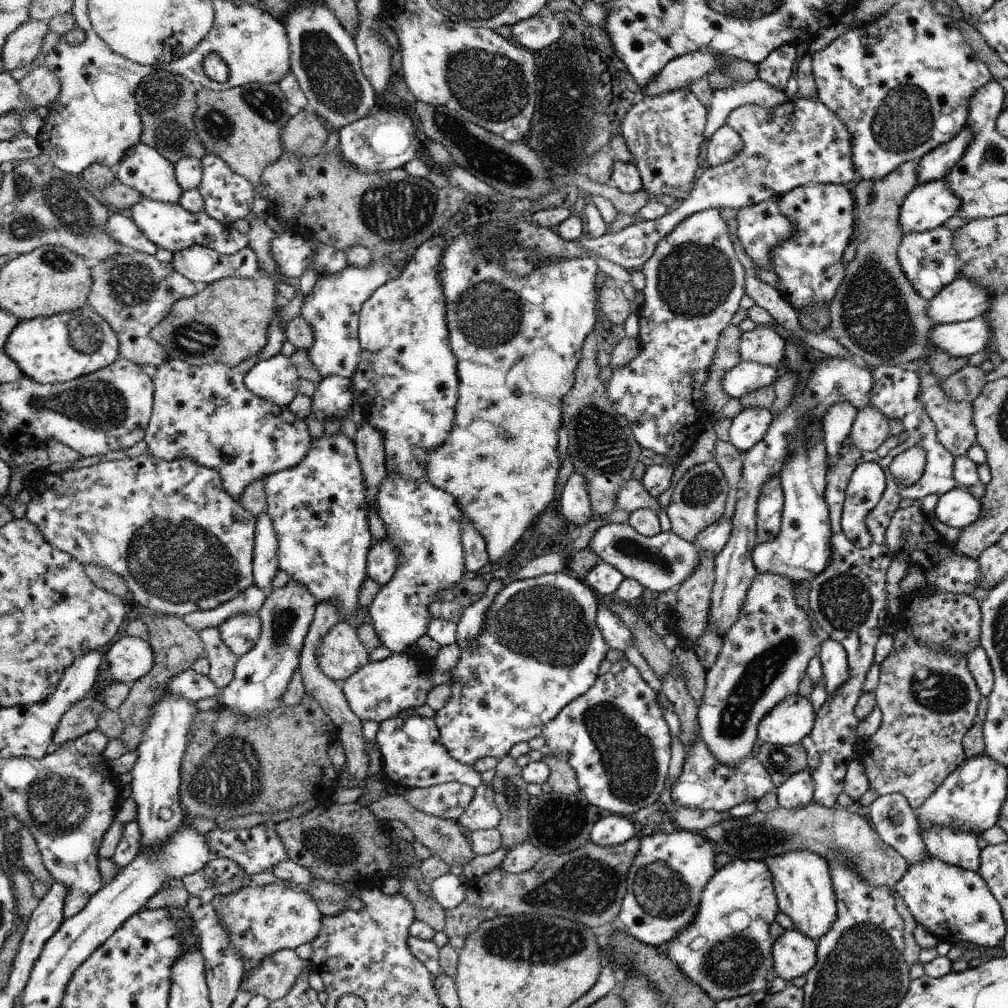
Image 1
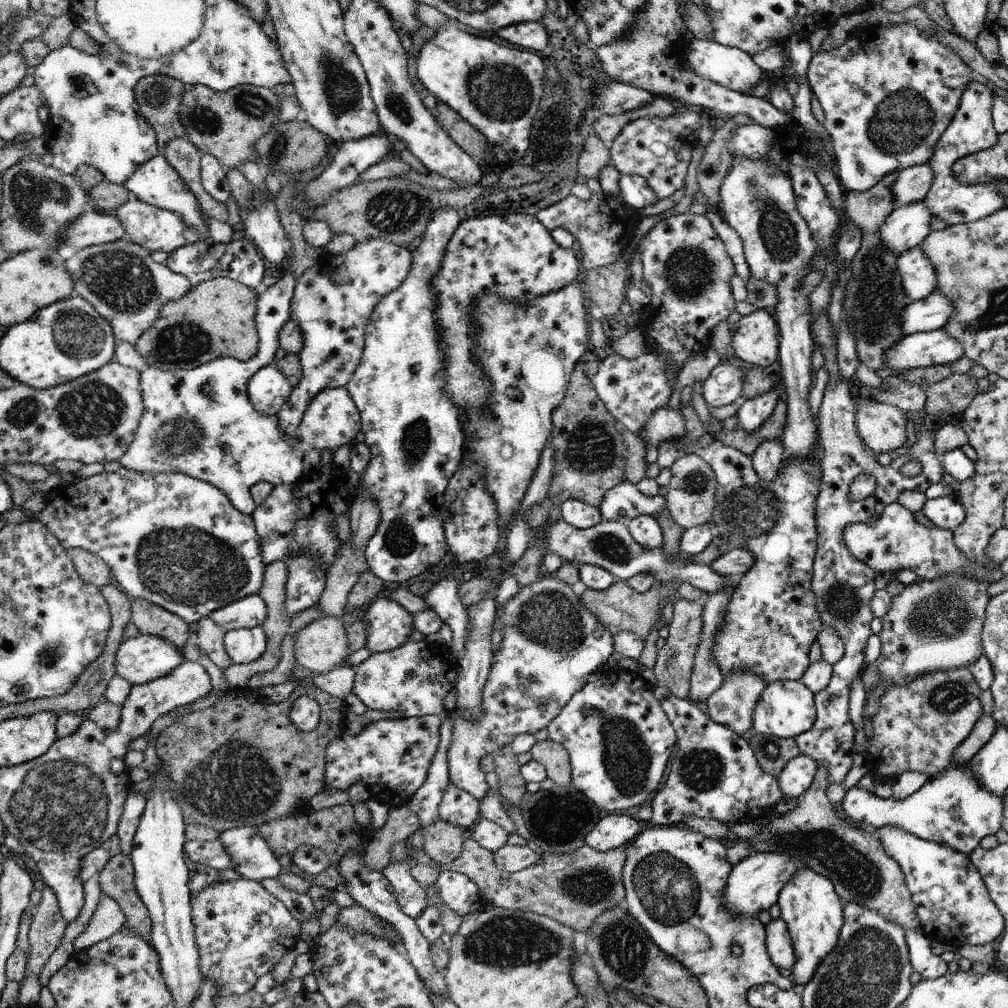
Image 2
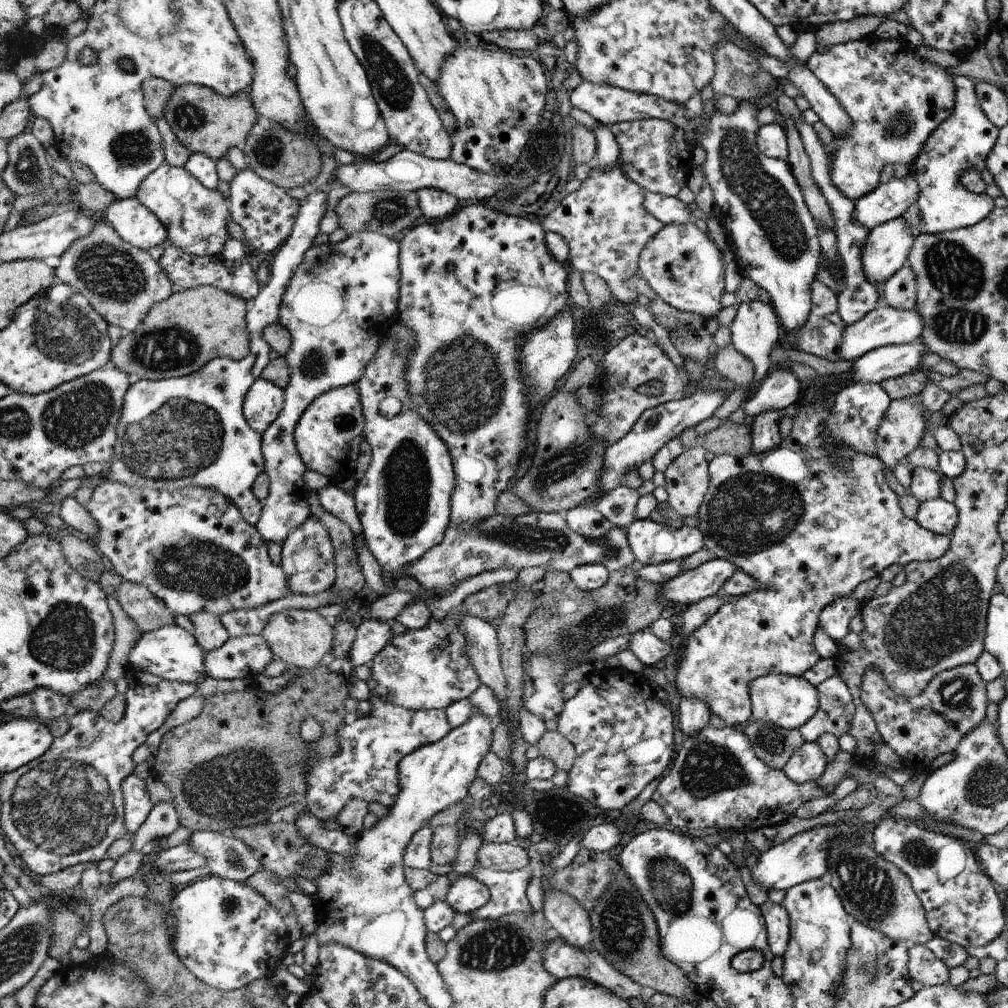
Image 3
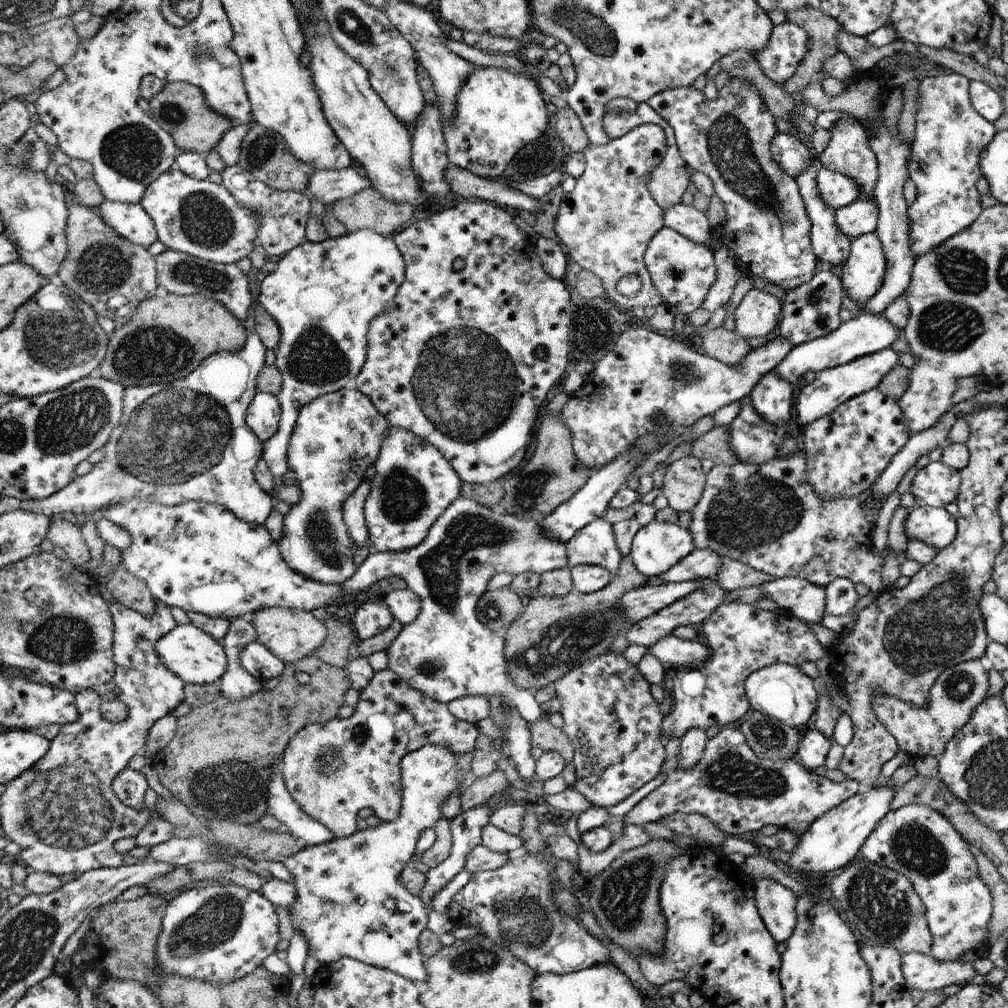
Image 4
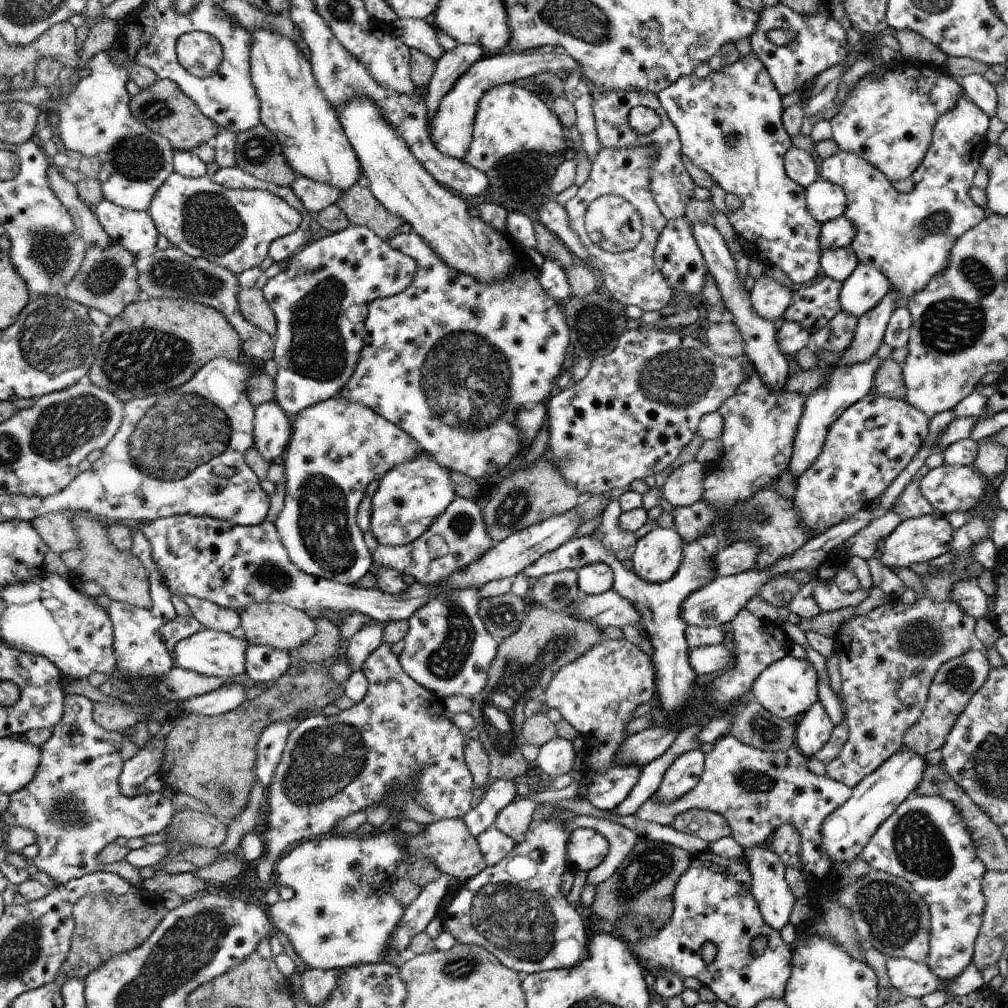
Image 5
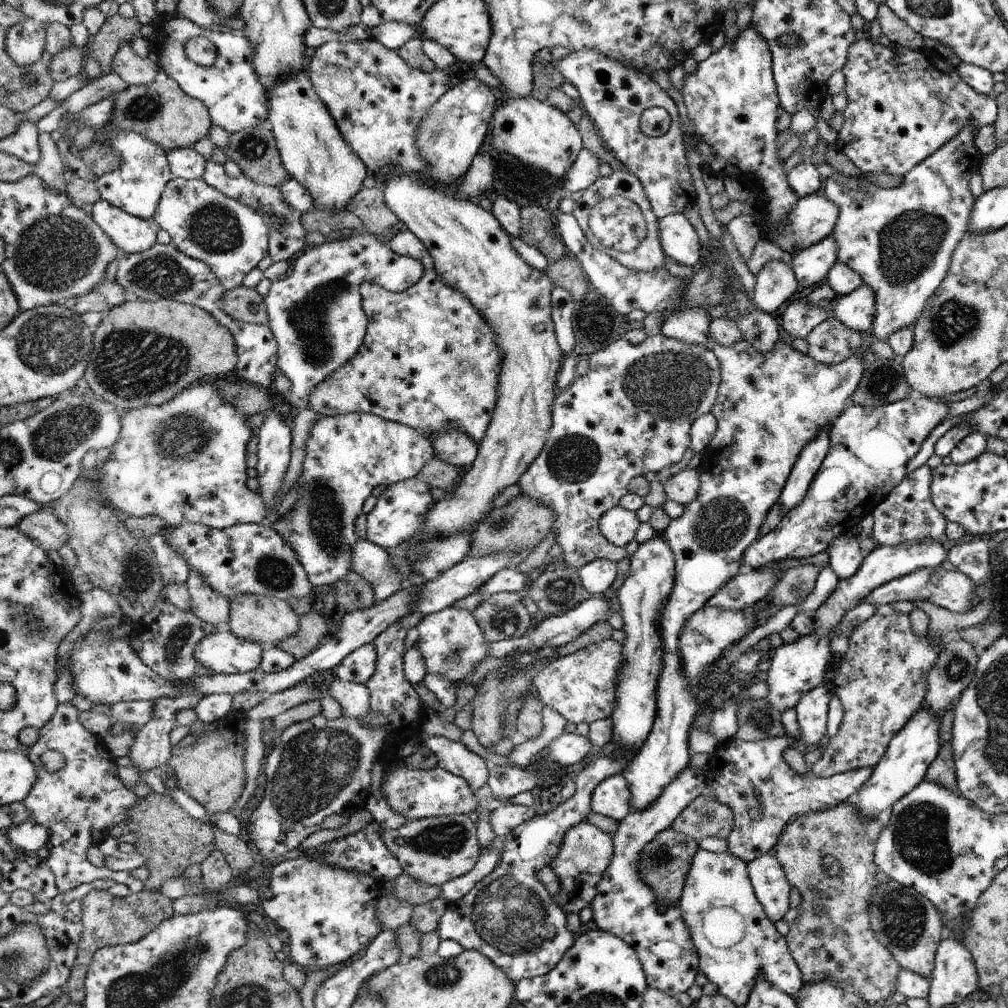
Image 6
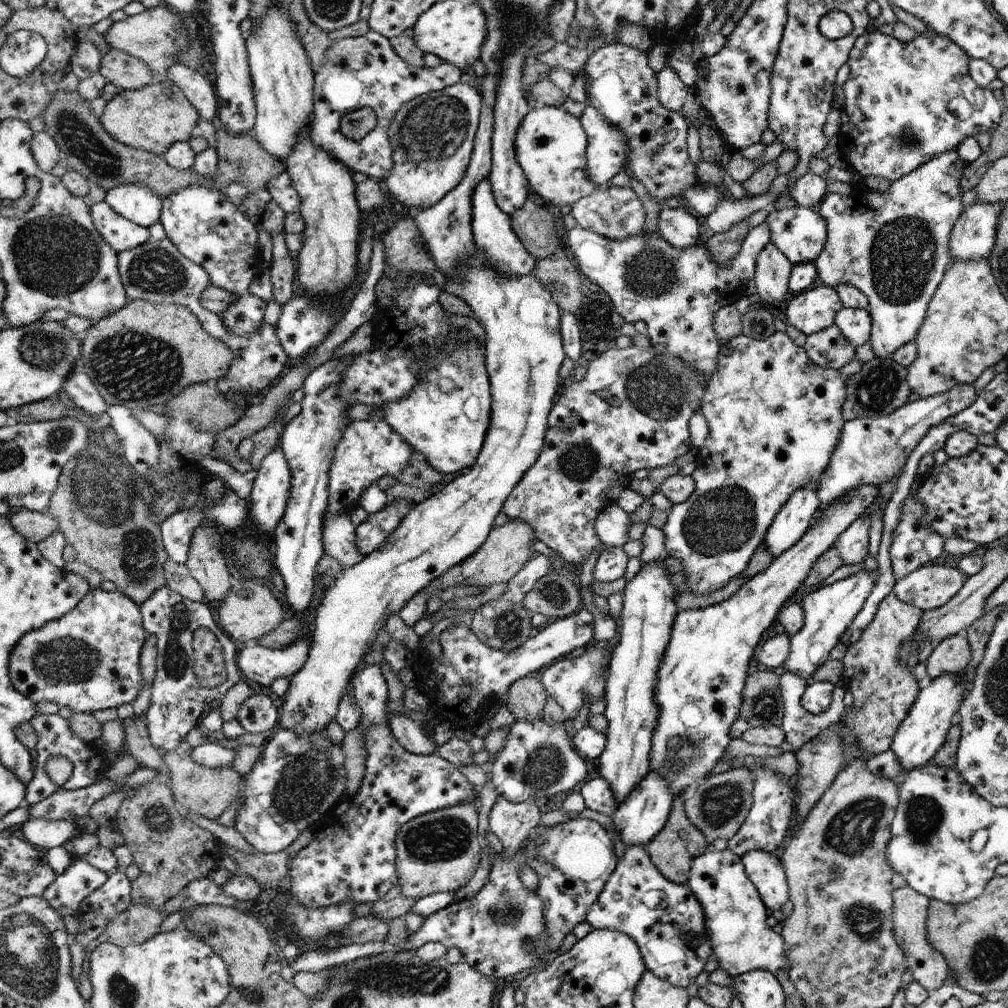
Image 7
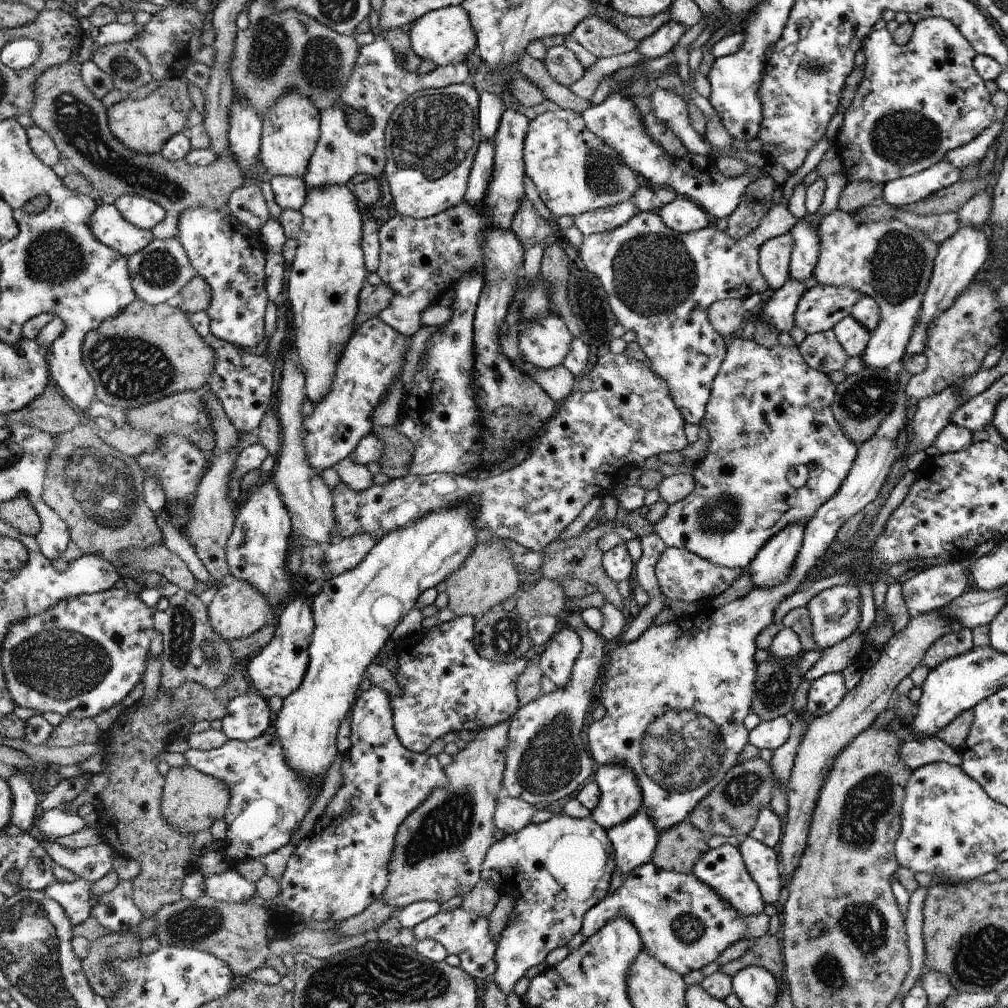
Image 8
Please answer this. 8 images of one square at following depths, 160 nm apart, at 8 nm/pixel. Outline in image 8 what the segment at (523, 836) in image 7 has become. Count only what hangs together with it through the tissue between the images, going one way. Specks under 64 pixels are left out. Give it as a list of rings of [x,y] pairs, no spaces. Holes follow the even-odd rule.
[[[505,794],[504,798],[499,800],[495,821],[506,835],[513,835],[530,824],[535,810],[536,807],[529,802]]]

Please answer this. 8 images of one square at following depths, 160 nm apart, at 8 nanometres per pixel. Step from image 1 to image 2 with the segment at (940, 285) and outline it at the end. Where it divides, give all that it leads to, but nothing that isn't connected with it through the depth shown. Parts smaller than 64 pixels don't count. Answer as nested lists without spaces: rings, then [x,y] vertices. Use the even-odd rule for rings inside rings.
[[[921,244],[897,258],[901,287],[909,302],[930,296],[936,289],[936,271],[921,249]]]

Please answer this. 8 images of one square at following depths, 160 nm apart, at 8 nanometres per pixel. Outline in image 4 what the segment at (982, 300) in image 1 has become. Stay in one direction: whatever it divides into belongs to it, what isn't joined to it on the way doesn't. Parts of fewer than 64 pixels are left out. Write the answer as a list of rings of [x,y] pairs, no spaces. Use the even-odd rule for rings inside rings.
[[[862,312],[860,316],[841,323],[837,329],[826,336],[801,342],[792,347],[792,350],[775,369],[782,378],[794,384],[805,372],[816,371],[818,373],[824,369],[850,362],[855,358],[887,349],[899,334],[900,331],[883,314],[873,315]]]

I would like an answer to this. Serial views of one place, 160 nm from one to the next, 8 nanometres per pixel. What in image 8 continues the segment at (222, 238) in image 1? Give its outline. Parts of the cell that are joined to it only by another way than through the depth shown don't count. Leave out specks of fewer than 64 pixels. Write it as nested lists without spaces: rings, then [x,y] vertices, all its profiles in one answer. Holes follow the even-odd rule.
[[[101,203],[91,216],[91,231],[96,240],[125,257],[135,255],[146,248],[154,238],[152,231],[136,228],[124,220],[122,213],[113,204]]]

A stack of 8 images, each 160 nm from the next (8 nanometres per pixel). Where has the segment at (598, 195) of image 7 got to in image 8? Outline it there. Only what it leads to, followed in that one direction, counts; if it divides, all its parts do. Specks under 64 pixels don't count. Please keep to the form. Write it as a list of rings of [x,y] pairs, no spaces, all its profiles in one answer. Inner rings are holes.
[[[624,201],[614,208],[603,208],[598,211],[588,211],[584,215],[574,217],[574,225],[584,237],[594,233],[614,230],[634,218],[640,212],[633,201]]]

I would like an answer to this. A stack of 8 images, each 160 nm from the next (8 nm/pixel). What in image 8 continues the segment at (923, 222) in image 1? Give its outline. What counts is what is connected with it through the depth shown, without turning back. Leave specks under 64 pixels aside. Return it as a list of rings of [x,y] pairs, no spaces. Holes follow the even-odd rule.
[[[851,314],[838,322],[833,331],[849,358],[863,356],[863,352],[868,346],[871,332],[864,328]]]

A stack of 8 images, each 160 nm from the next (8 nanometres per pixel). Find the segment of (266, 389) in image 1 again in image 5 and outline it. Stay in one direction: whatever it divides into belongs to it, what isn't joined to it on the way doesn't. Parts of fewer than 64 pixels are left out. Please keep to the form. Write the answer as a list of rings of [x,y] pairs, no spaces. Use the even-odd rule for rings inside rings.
[[[274,400],[255,408],[255,447],[264,460],[280,461],[292,439],[292,419]]]

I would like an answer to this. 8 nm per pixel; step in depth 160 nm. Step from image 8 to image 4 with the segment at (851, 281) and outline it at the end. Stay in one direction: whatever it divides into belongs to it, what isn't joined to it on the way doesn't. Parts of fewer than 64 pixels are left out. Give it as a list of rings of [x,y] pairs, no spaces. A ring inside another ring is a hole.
[[[946,72],[925,78],[919,86],[919,109],[911,146],[910,178],[917,188],[914,202],[907,206],[909,247],[914,260],[927,255],[933,248],[968,228],[983,211],[976,182],[983,176],[979,160],[984,147],[994,138],[994,123],[982,118],[971,103],[969,79],[958,73]],[[853,116],[844,119],[833,129],[830,129],[832,138],[825,150],[817,155],[817,163],[828,170],[842,173],[855,180],[860,189],[860,198],[864,201],[874,198],[875,187],[879,180],[879,170],[876,155],[869,145],[869,136],[866,128]]]

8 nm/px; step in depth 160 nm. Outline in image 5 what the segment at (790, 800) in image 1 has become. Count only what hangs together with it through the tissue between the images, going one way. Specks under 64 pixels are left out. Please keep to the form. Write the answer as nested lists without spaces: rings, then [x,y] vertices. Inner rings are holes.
[[[816,701],[812,706],[804,713],[798,720],[795,721],[797,725],[797,731],[795,734],[794,746],[800,748],[804,753],[804,756],[813,757],[820,748],[828,742],[831,732],[833,731],[834,725],[830,720],[830,717],[826,713],[824,706],[820,701]]]

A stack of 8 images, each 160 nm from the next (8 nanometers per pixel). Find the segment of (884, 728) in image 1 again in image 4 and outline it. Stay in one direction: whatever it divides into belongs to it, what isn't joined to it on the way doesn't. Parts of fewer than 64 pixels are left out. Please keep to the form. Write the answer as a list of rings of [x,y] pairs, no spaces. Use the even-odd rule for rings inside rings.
[[[979,658],[956,664],[938,675],[927,693],[924,706],[915,707],[889,694],[878,693],[872,698],[871,708],[876,719],[885,724],[897,740],[899,750],[918,759],[925,756],[939,758],[946,743],[968,722],[972,711],[988,695],[990,683],[987,671]]]

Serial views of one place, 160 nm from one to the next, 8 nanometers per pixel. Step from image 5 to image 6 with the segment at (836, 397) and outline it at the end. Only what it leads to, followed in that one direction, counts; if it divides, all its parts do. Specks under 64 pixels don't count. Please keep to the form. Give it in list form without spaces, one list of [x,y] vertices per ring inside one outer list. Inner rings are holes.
[[[827,427],[822,433],[819,433],[815,440],[811,441],[804,448],[804,452],[800,454],[800,459],[795,464],[787,484],[783,488],[782,498],[779,499],[784,514],[805,499],[810,484],[812,484],[812,479],[816,476],[820,465],[828,454],[830,428]]]

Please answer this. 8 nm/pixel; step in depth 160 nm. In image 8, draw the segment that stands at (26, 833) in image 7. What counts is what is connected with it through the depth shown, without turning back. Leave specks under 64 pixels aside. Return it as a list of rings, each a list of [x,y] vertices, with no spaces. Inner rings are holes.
[[[56,808],[39,812],[34,834],[38,840],[44,838],[44,840],[54,842],[72,836],[84,828],[86,828],[86,822],[78,814],[67,814],[60,808]]]

